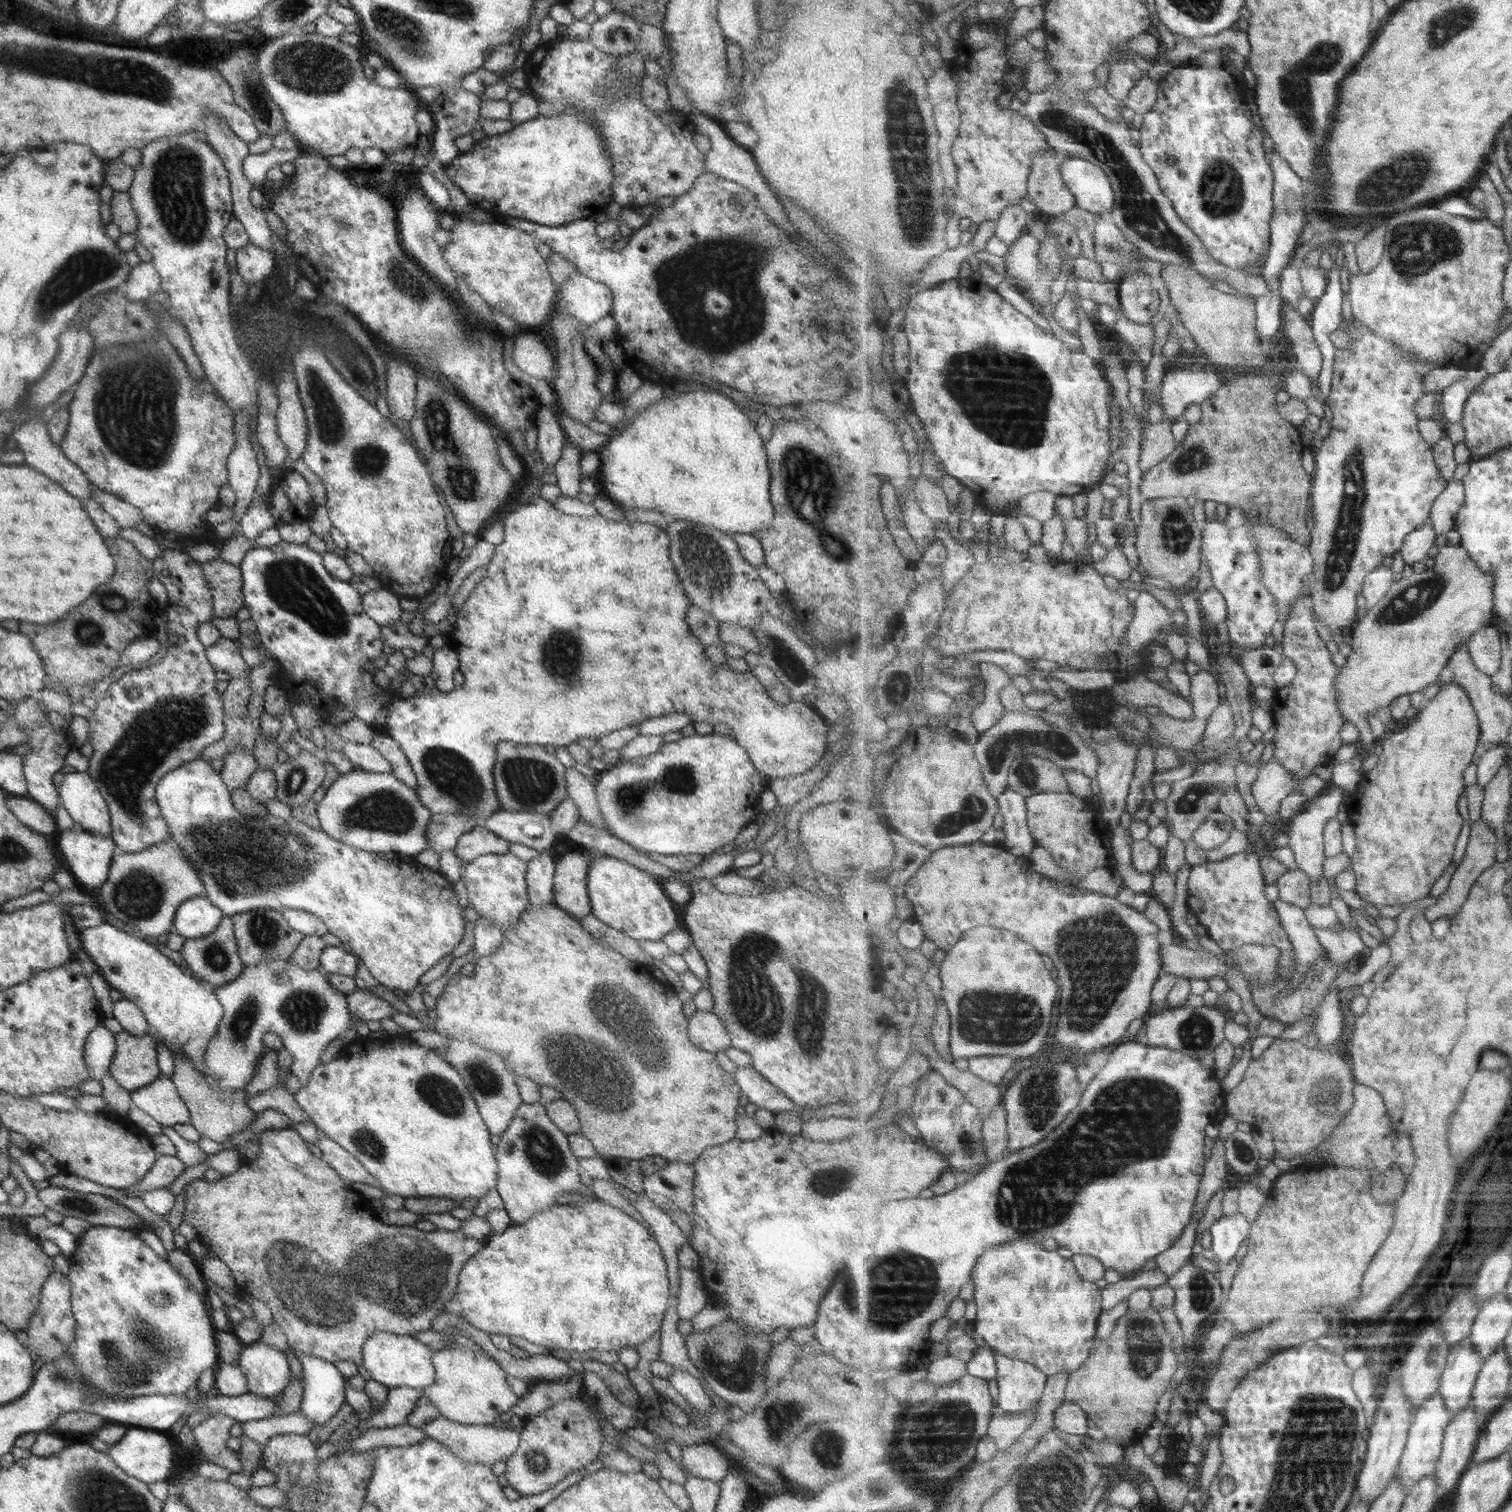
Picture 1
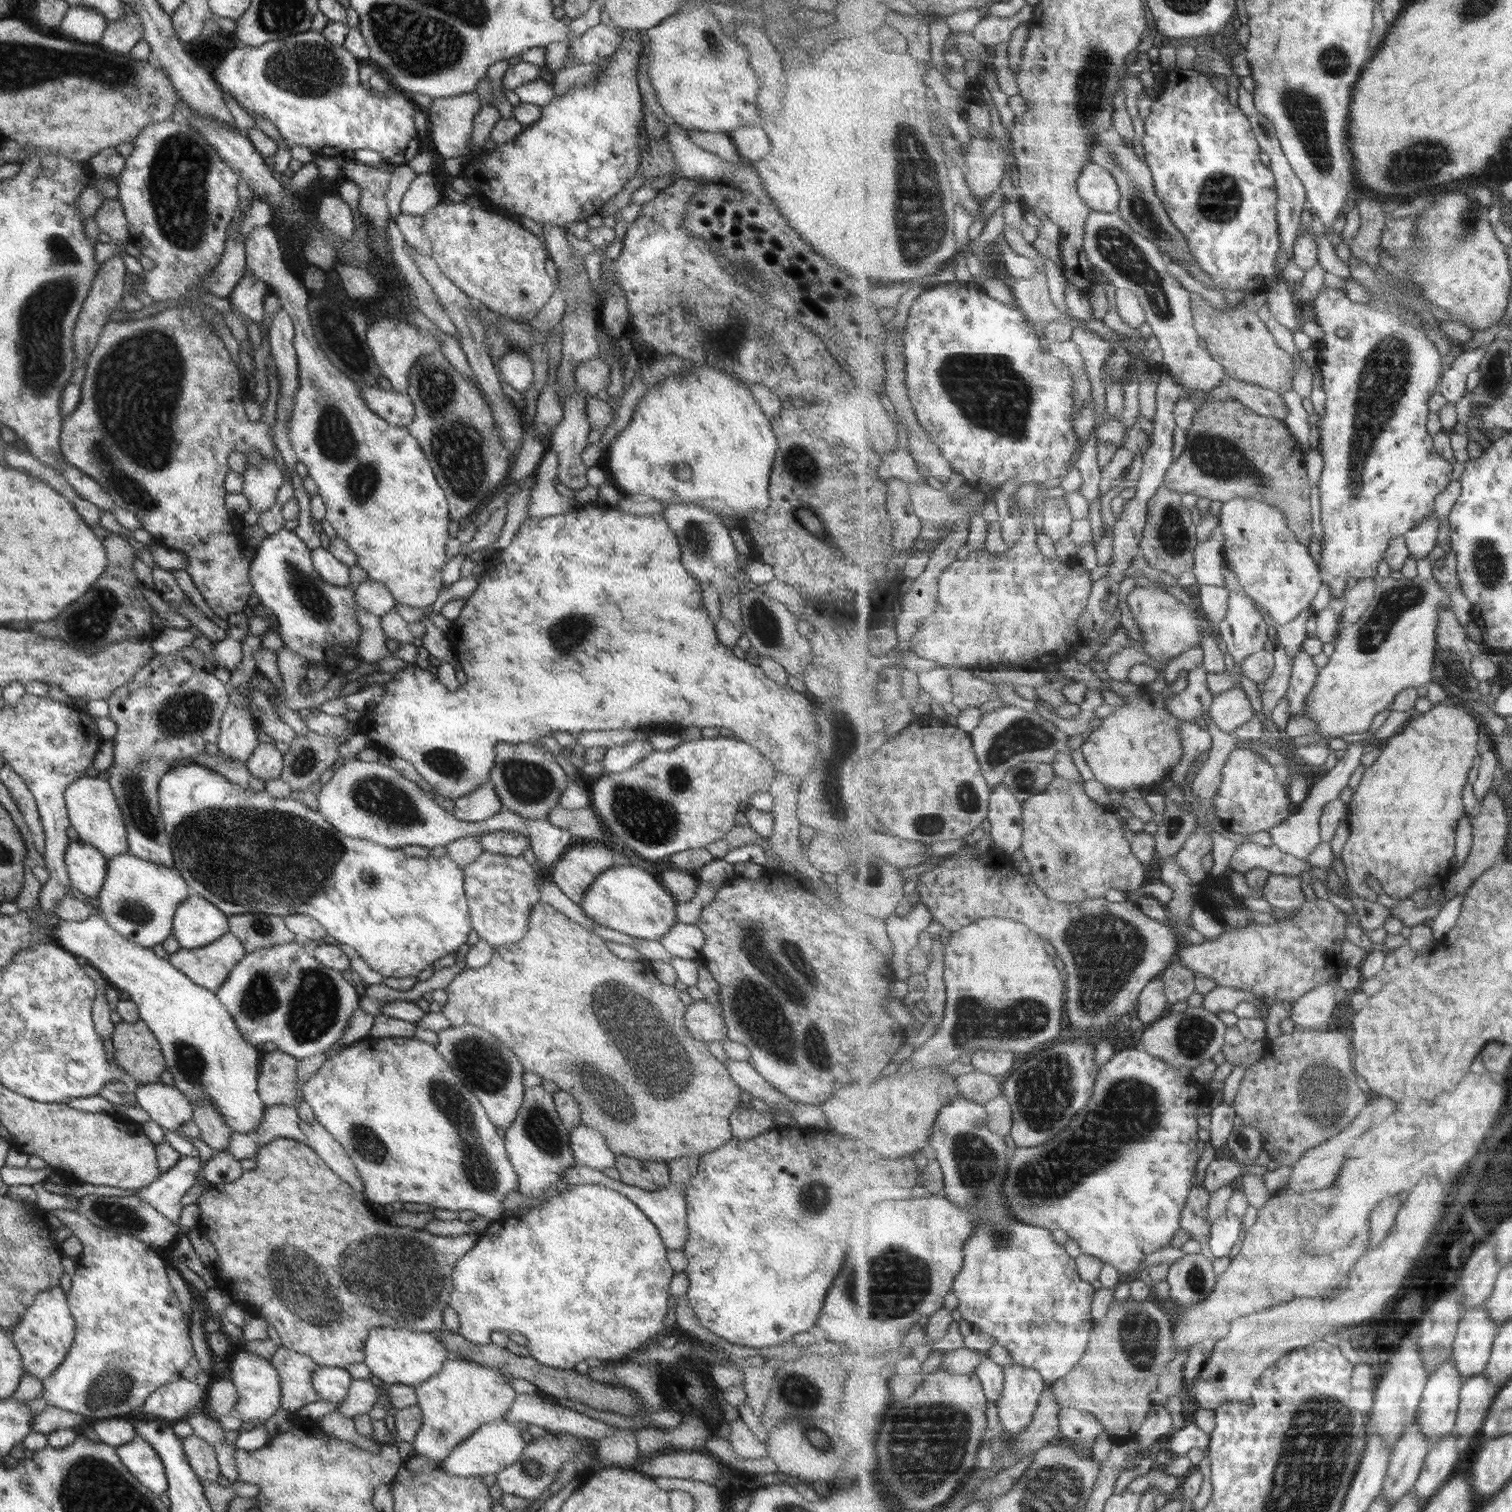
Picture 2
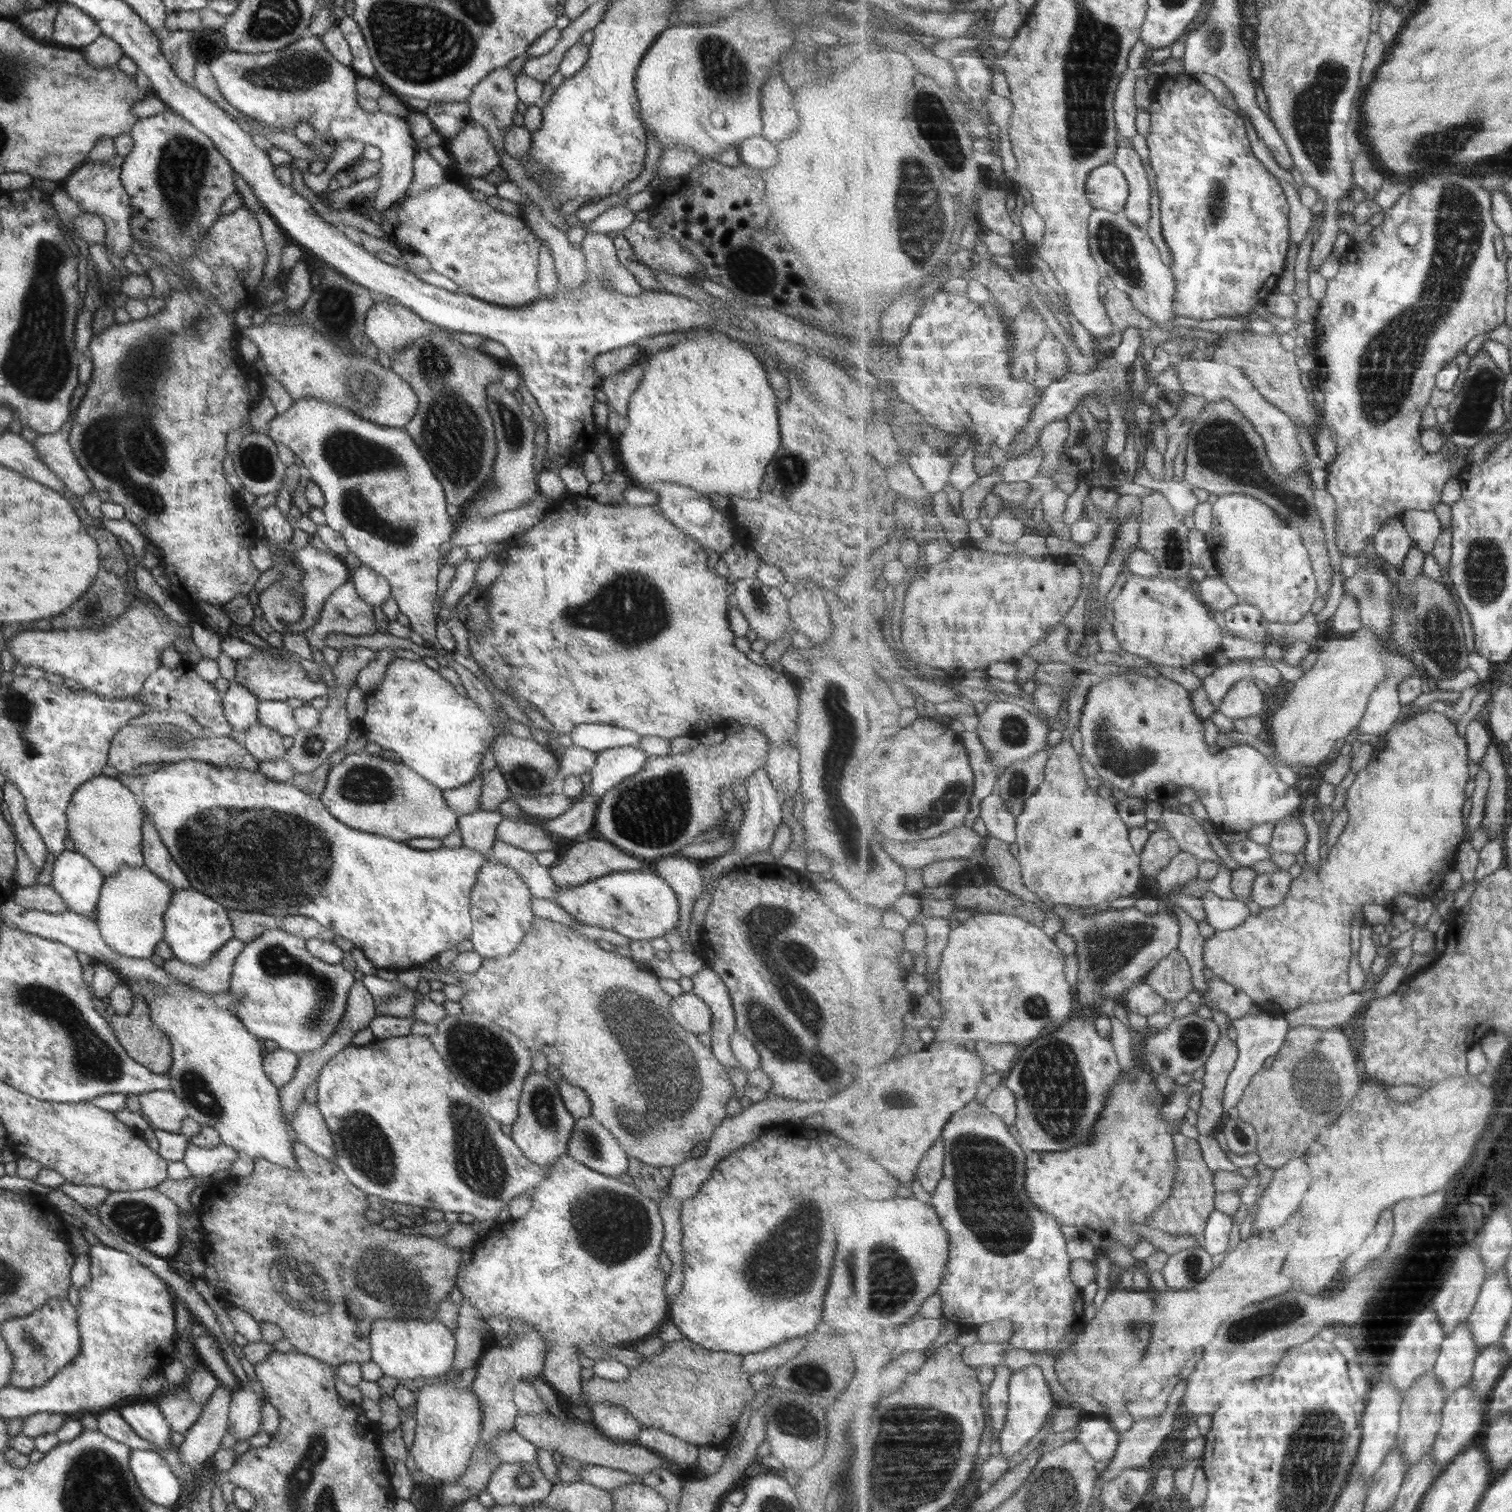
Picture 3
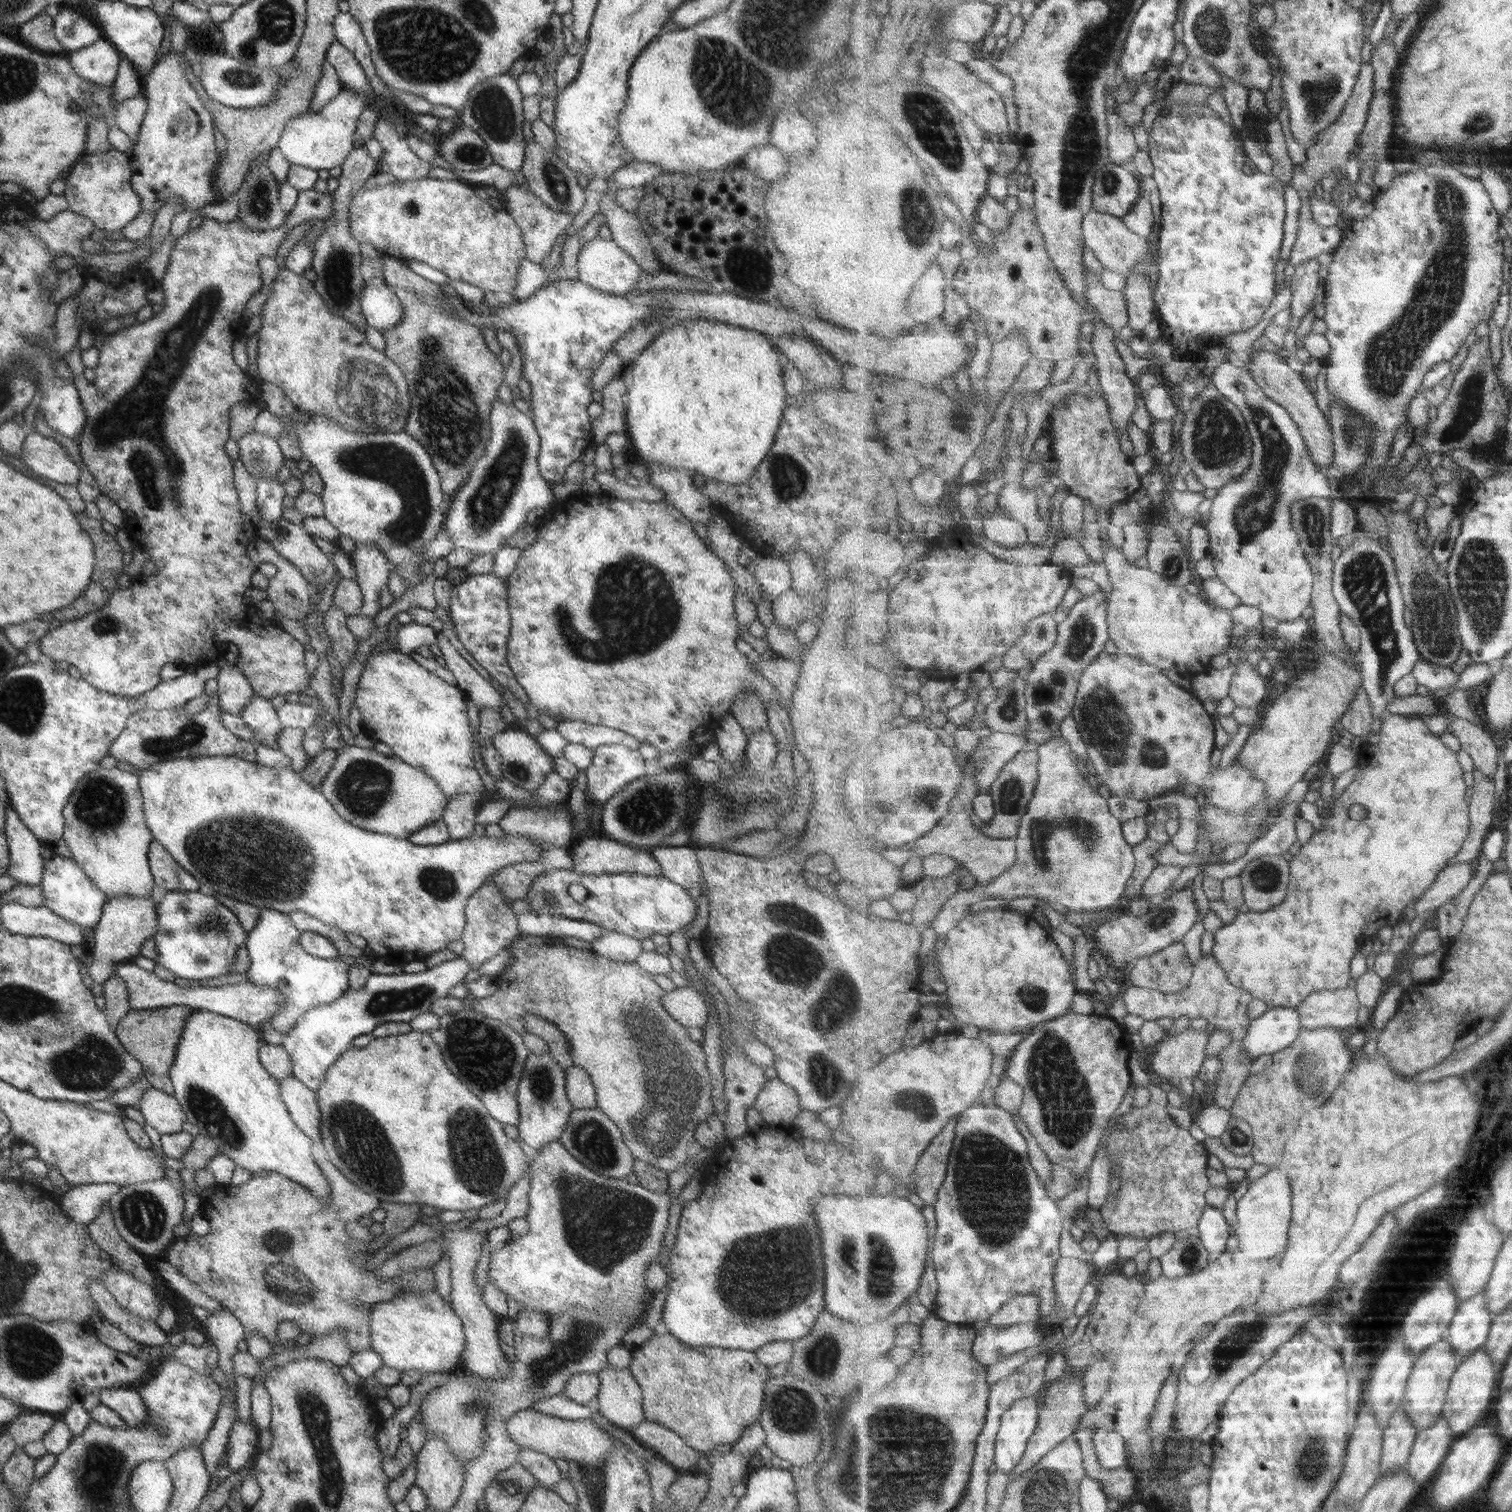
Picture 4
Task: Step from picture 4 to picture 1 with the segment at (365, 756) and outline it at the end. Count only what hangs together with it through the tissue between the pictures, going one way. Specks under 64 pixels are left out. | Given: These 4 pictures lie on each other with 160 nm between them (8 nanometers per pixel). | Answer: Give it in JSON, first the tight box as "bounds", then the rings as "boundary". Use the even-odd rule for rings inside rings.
{"bounds":[316,769,556,856],"boundary":[[[355,769],[351,773],[339,775],[329,785],[321,801],[316,803],[316,815],[320,829],[329,838],[363,852],[392,852],[396,856],[415,856],[428,848],[424,828],[432,813],[417,800],[412,788],[405,786],[391,773],[369,773]],[[500,809],[490,814],[482,826],[509,843],[519,843],[536,851],[545,850],[556,839],[553,824],[546,814]]]}

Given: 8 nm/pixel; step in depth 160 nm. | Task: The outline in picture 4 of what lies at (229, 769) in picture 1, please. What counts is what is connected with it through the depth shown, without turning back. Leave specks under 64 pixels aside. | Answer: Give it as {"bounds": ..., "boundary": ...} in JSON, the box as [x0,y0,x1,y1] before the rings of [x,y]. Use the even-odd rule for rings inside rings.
{"bounds":[216,664,252,716],"boundary":[[[235,664],[218,666],[219,674],[216,676],[218,687],[218,706],[223,712],[239,716],[242,706],[252,698],[252,688],[249,681]]]}

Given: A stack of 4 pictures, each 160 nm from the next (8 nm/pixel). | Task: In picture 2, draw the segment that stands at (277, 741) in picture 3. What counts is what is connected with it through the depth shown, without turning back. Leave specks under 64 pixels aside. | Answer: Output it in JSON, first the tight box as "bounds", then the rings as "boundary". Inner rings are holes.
{"bounds":[245,743,282,783],"boundary":[[[261,743],[252,750],[251,756],[246,760],[245,767],[253,778],[265,783],[272,778],[280,776],[282,770],[282,756],[271,743]]]}

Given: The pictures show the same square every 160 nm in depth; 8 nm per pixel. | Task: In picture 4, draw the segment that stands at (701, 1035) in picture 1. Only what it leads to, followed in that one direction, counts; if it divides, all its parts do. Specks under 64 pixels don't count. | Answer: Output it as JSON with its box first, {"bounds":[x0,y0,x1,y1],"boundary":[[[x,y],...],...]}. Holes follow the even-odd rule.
{"bounds":[659,988,707,1031],"boundary":[[[673,988],[659,999],[663,1010],[681,1026],[693,1031],[706,1023],[707,1010],[698,992],[690,988]]]}

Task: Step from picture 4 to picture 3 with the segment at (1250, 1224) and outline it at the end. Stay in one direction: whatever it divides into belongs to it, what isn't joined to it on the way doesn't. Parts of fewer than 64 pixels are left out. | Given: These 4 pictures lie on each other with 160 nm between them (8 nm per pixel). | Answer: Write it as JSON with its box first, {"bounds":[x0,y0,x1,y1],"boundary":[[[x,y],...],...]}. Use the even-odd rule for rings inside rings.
{"bounds":[1255,1158,1311,1233],"boundary":[[[1295,1158],[1293,1162],[1275,1169],[1266,1191],[1259,1193],[1255,1232],[1271,1233],[1273,1230],[1277,1230],[1281,1224],[1287,1224],[1292,1216],[1300,1210],[1300,1206],[1309,1192],[1311,1179],[1310,1168],[1304,1158]]]}

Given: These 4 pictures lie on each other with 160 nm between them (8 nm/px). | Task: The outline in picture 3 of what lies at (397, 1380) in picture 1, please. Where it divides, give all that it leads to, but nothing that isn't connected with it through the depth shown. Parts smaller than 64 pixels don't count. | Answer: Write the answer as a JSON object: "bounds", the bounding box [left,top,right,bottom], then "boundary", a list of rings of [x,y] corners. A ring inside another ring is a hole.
{"bounds":[369,1316,455,1383],"boundary":[[[434,1316],[432,1320],[374,1320],[370,1326],[369,1348],[370,1361],[374,1362],[382,1372],[382,1376],[397,1378],[401,1383],[433,1381],[441,1379],[453,1367],[455,1341],[451,1331],[442,1325]]]}

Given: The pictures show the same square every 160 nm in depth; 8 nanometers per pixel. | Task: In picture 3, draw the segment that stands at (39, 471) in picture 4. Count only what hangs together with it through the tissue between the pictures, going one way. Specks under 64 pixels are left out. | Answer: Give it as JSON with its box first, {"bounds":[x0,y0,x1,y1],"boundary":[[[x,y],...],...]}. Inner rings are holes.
{"bounds":[32,383,92,498],"boundary":[[[80,383],[73,390],[69,400],[69,414],[67,420],[61,424],[61,428],[53,434],[37,436],[32,444],[41,462],[61,479],[65,488],[75,498],[81,498],[92,490],[91,482],[68,445],[68,432],[72,425],[73,413],[83,398],[85,390],[86,384]]]}

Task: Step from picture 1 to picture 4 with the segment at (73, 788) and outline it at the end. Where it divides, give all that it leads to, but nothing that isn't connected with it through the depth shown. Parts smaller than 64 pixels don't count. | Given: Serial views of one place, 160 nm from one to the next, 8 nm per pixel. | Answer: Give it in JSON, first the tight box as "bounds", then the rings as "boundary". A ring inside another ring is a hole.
{"bounds":[63,767,154,900],"boundary":[[[116,767],[99,768],[82,776],[63,807],[63,842],[71,852],[71,859],[81,867],[87,878],[104,894],[106,900],[111,897],[151,898],[154,882],[148,867],[147,851],[153,838],[146,827],[142,808],[137,774],[123,772]]]}

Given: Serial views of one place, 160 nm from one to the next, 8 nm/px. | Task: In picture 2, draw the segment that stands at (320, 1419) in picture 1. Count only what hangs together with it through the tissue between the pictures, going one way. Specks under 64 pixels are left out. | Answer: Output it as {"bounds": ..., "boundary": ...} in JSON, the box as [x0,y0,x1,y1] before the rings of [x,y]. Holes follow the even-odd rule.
{"bounds":[311,1366,352,1403],"boundary":[[[318,1366],[311,1375],[314,1393],[323,1402],[340,1403],[348,1393],[352,1378],[344,1368]]]}

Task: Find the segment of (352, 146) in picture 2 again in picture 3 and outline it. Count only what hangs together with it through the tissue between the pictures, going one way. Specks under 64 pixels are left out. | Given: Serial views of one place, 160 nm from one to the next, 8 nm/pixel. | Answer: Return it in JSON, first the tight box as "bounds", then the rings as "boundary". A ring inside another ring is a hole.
{"bounds":[208,36,416,213],"boundary":[[[306,36],[295,40],[289,46],[283,46],[275,52],[267,54],[243,54],[241,52],[224,51],[221,56],[214,59],[208,65],[208,70],[217,84],[221,96],[241,114],[264,122],[266,126],[278,128],[279,131],[294,130],[299,122],[307,122],[314,130],[314,134],[326,134],[333,141],[351,139],[361,144],[373,146],[380,151],[381,168],[379,177],[379,188],[377,189],[372,206],[380,213],[390,208],[402,198],[408,188],[411,177],[414,175],[412,169],[416,154],[416,143],[411,138],[411,133],[406,119],[398,118],[389,113],[376,111],[369,113],[357,105],[355,100],[355,82],[357,75],[351,67],[341,66],[329,52],[323,48],[321,40],[317,36]]]}

